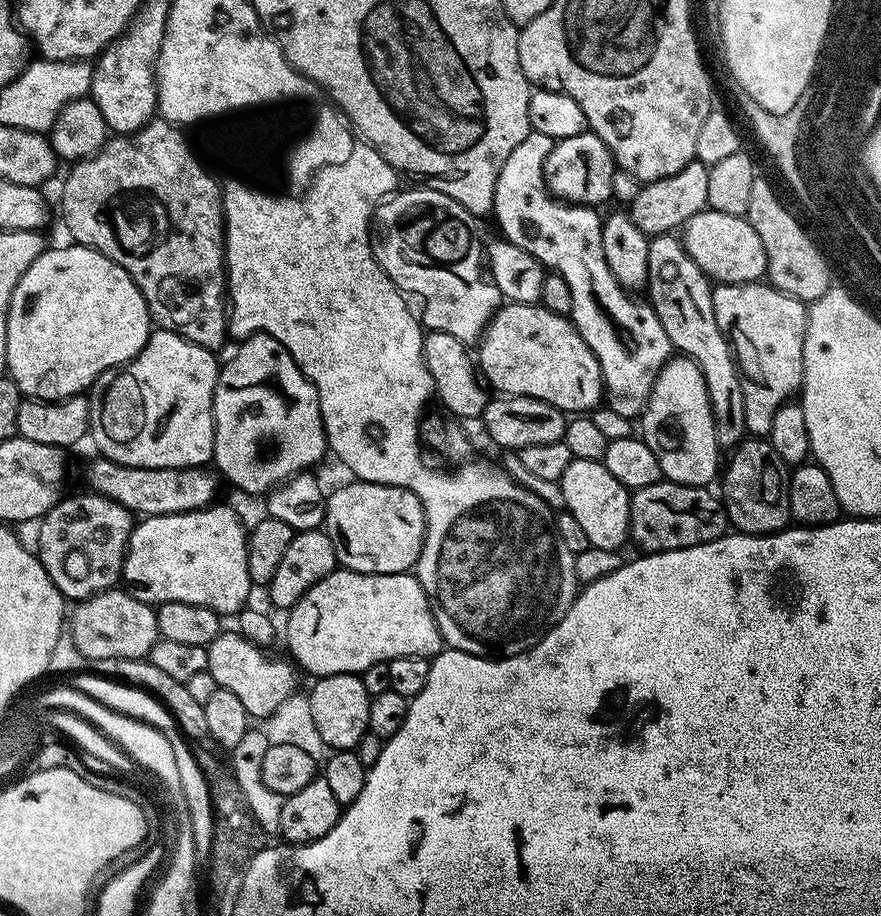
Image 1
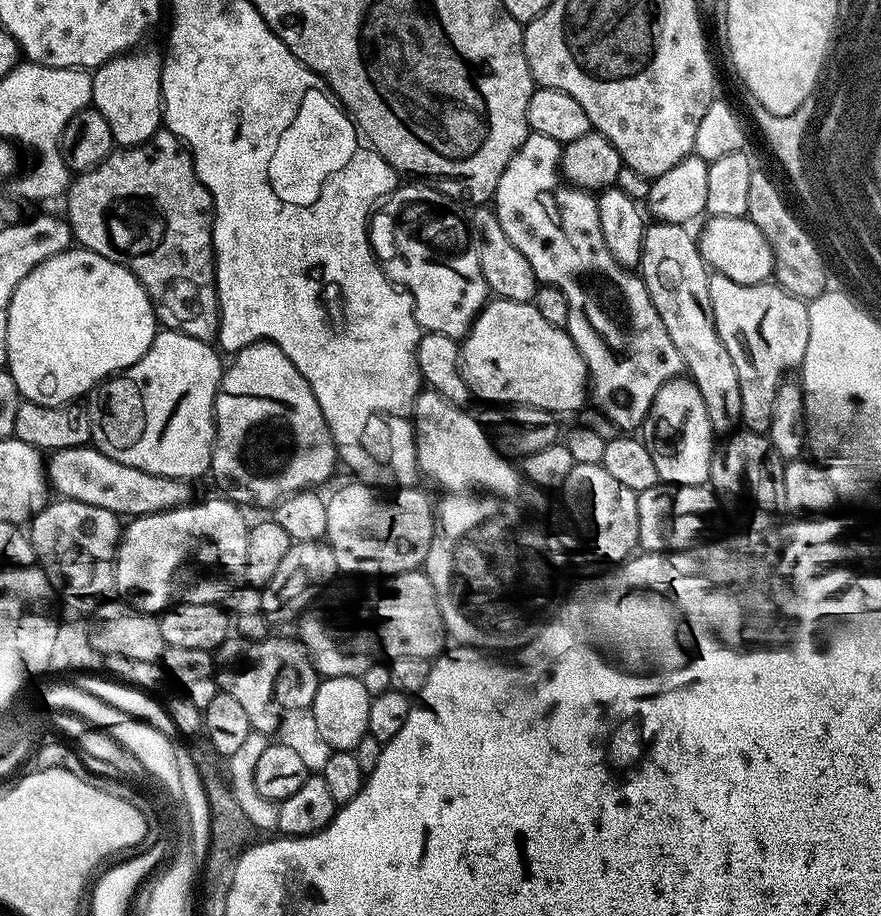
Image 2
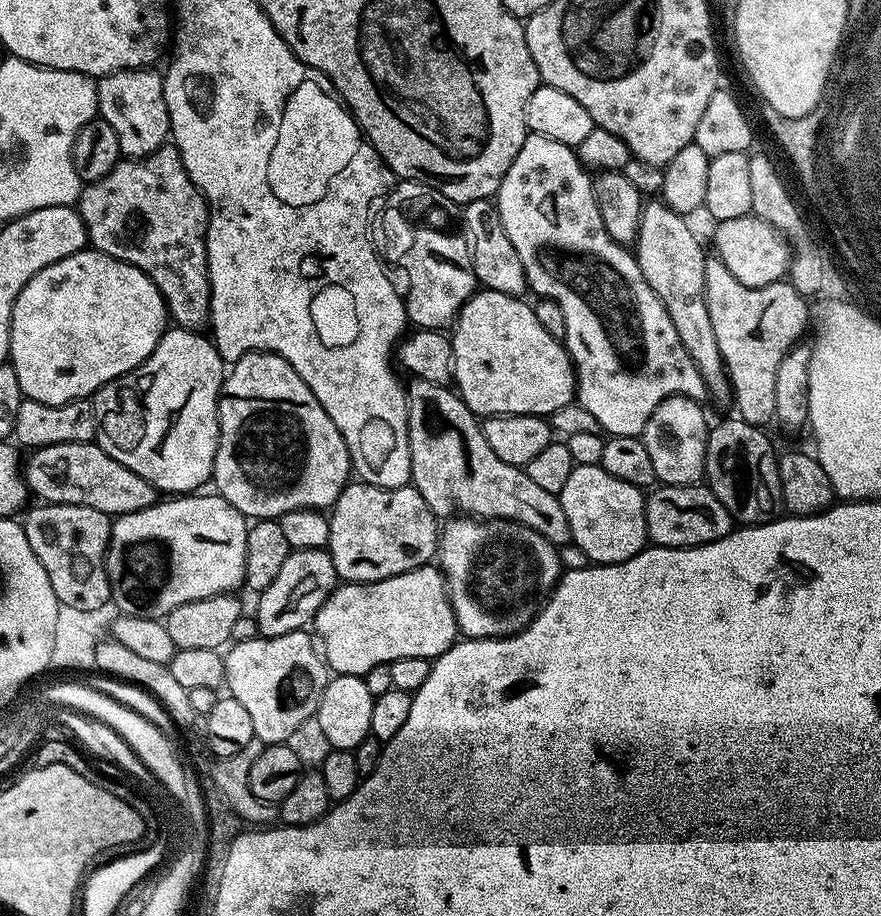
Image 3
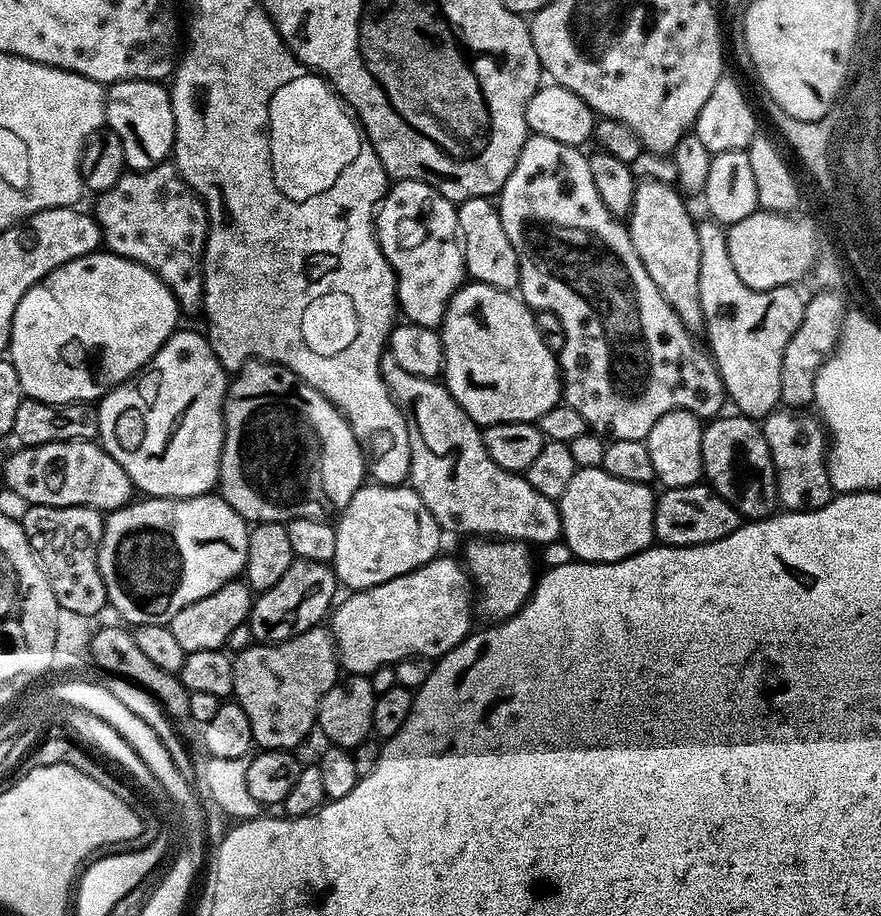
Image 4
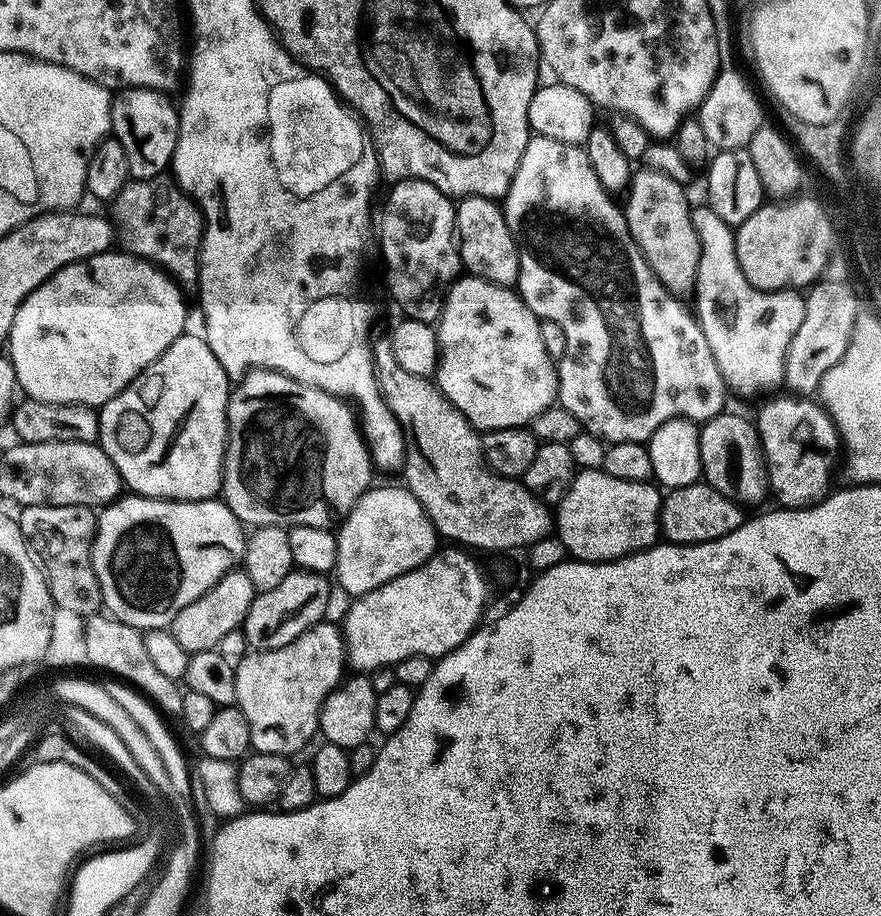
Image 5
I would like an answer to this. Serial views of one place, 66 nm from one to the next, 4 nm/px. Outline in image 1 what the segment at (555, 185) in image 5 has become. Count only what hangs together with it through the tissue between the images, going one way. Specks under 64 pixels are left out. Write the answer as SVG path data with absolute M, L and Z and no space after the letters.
M529 131L526 138L522 138L522 142L518 142L518 146L514 146L514 150L510 150L510 158L506 158L506 166L502 166L502 170L498 174L498 182L494 190L494 217L500 223L503 239L509 240L514 246L518 246L522 250L526 250L526 254L530 254L534 259L539 260L544 265L545 269L551 270L555 275L561 276L566 282L566 286L570 286L570 298L572 299L572 311L570 319L576 325L576 329L582 334L582 338L586 342L586 346L590 346L590 350L598 358L598 366L604 375L604 391L606 393L607 407L613 408L623 416L633 418L639 417L643 413L645 406L648 404L648 396L652 393L654 382L658 378L658 374L662 370L662 366L668 360L671 360L674 355L674 349L670 338L666 338L666 330L662 330L662 322L658 322L658 314L652 309L651 303L647 299L631 300L629 289L623 288L618 282L618 278L614 278L614 274L610 274L610 266L606 266L606 254L602 254L602 216L599 211L592 210L589 216L576 216L577 209L573 205L566 204L562 200L557 200L548 187L544 184L544 159L546 154L550 154L553 140L546 134L538 134L537 132Z

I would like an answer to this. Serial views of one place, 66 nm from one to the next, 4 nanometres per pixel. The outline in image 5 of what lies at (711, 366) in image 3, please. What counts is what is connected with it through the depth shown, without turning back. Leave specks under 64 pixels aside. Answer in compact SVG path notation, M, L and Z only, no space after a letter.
M649 166L633 171L626 189L628 201L623 201L624 217L628 232L642 250L657 278L673 294L691 293L696 286L700 243L692 225L692 208L688 204L685 185L674 182L666 174Z

